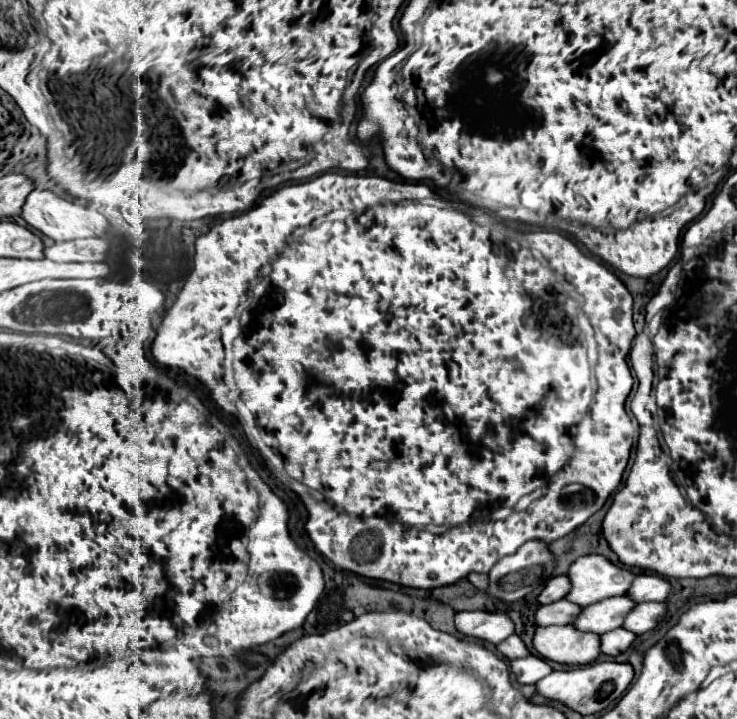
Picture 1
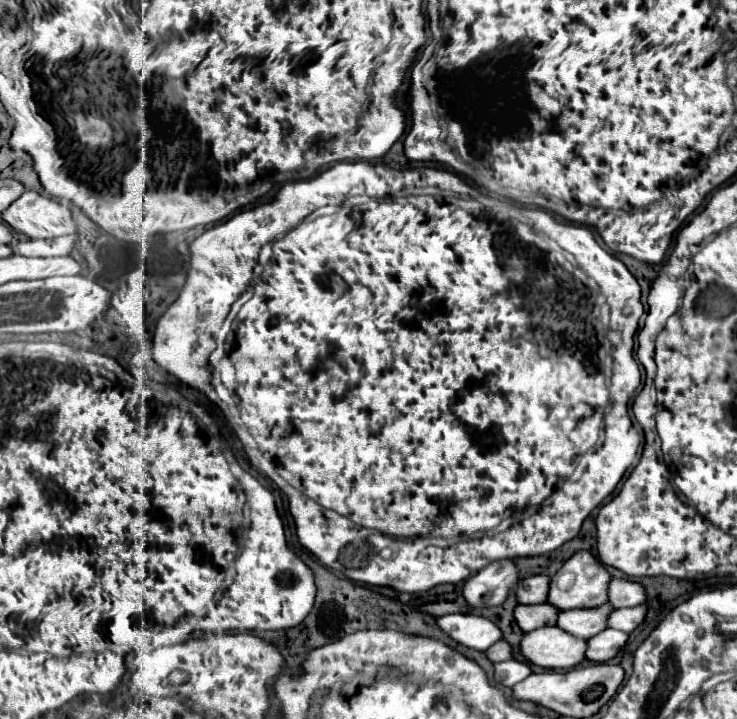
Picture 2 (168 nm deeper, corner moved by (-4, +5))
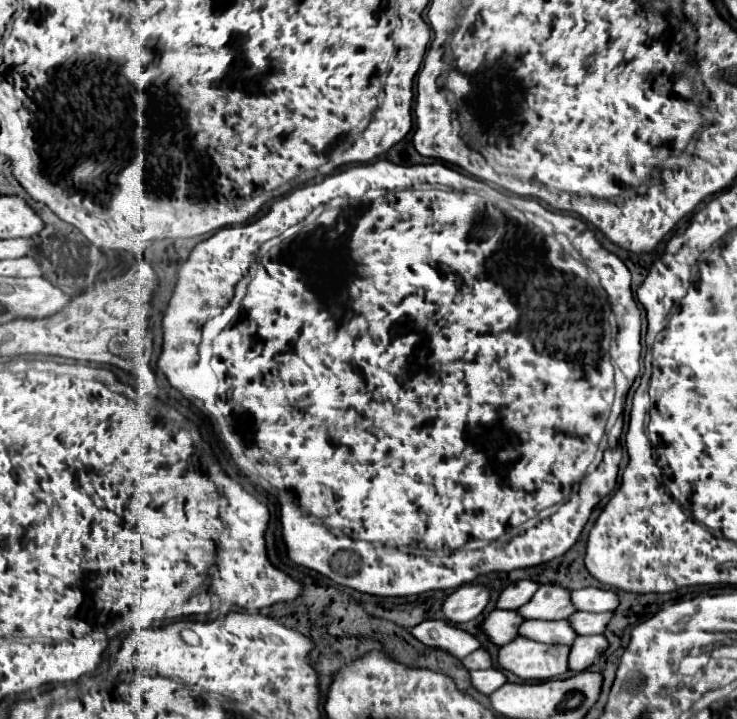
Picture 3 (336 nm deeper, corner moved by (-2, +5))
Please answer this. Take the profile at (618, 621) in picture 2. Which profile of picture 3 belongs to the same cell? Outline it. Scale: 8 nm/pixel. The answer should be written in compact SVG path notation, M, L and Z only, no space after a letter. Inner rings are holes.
M573 613L569 615L569 623L573 627L573 631L577 635L599 635L603 633L603 627L607 627L607 619L611 617L611 613L599 613L599 615L591 615L591 613Z

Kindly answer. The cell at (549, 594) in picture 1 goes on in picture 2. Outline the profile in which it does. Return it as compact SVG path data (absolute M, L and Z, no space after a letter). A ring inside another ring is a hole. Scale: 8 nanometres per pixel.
M533 575L529 579L521 579L517 587L519 603L525 603L525 605L545 603L549 595L549 583L551 583L551 577L547 575Z

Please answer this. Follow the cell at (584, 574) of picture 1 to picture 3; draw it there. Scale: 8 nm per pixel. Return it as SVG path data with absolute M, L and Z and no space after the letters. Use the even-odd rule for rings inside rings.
M539 585L535 595L517 609L523 619L541 619L541 621L559 621L575 613L571 601L567 599L569 591L557 585Z

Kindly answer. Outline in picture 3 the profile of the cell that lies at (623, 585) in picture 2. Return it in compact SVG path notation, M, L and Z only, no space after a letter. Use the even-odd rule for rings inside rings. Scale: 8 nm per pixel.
M595 587L571 591L569 597L571 597L571 603L573 603L573 607L577 611L589 611L589 613L611 611L611 607L615 607L615 603L619 601L615 591L611 591L611 589L595 589Z

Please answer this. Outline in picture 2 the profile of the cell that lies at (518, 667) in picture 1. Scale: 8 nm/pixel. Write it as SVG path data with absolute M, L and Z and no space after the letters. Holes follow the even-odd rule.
M517 659L495 663L495 679L499 683L503 683L505 687L513 687L515 683L523 681L531 673L533 673L531 665L529 663L523 663L523 661L517 661Z

